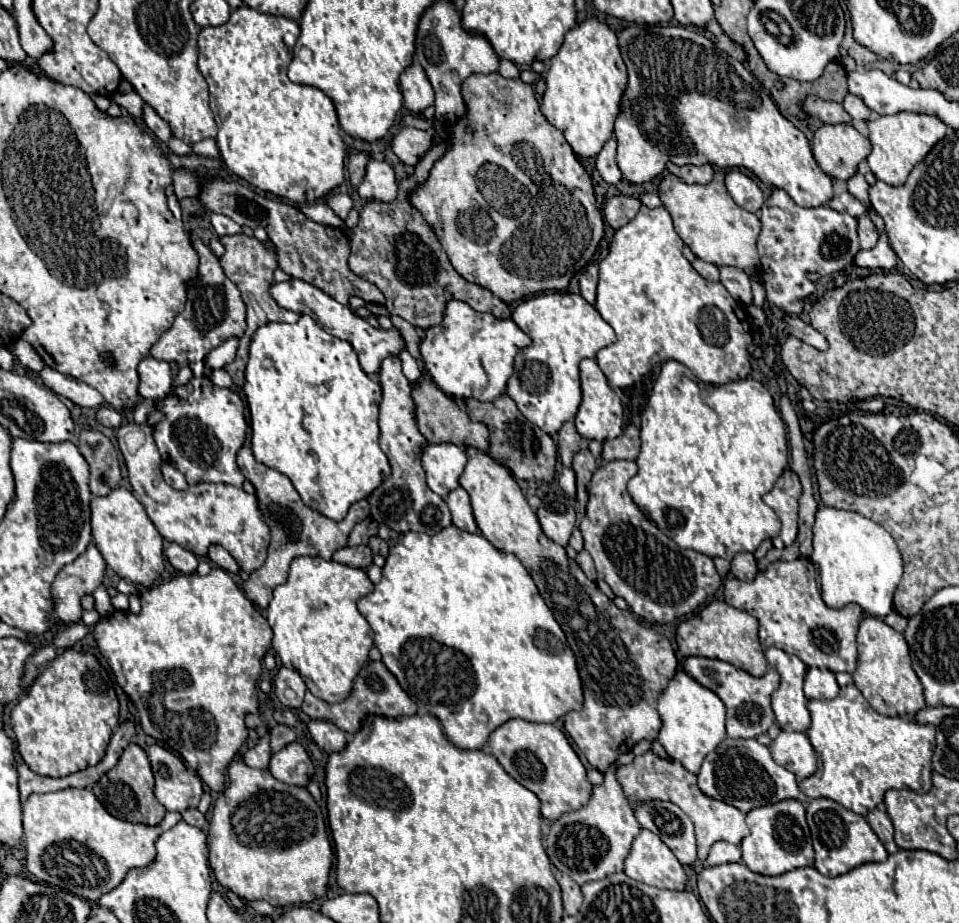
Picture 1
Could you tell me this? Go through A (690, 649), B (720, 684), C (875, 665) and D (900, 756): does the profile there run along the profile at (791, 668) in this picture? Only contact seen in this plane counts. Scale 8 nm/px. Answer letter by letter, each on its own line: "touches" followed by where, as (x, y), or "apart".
A: touches (766, 658)
B: touches (773, 691)
C: apart
D: touches (810, 716)

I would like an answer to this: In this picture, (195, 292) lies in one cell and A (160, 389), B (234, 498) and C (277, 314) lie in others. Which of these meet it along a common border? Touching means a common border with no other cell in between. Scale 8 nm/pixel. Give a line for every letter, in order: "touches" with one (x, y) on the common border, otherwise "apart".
A: touches (159, 359)
B: apart
C: touches (238, 291)

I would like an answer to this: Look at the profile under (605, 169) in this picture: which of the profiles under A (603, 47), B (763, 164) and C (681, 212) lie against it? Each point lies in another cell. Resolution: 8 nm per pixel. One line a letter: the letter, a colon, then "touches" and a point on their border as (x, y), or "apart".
A: touches (602, 145)
B: touches (615, 157)
C: apart

